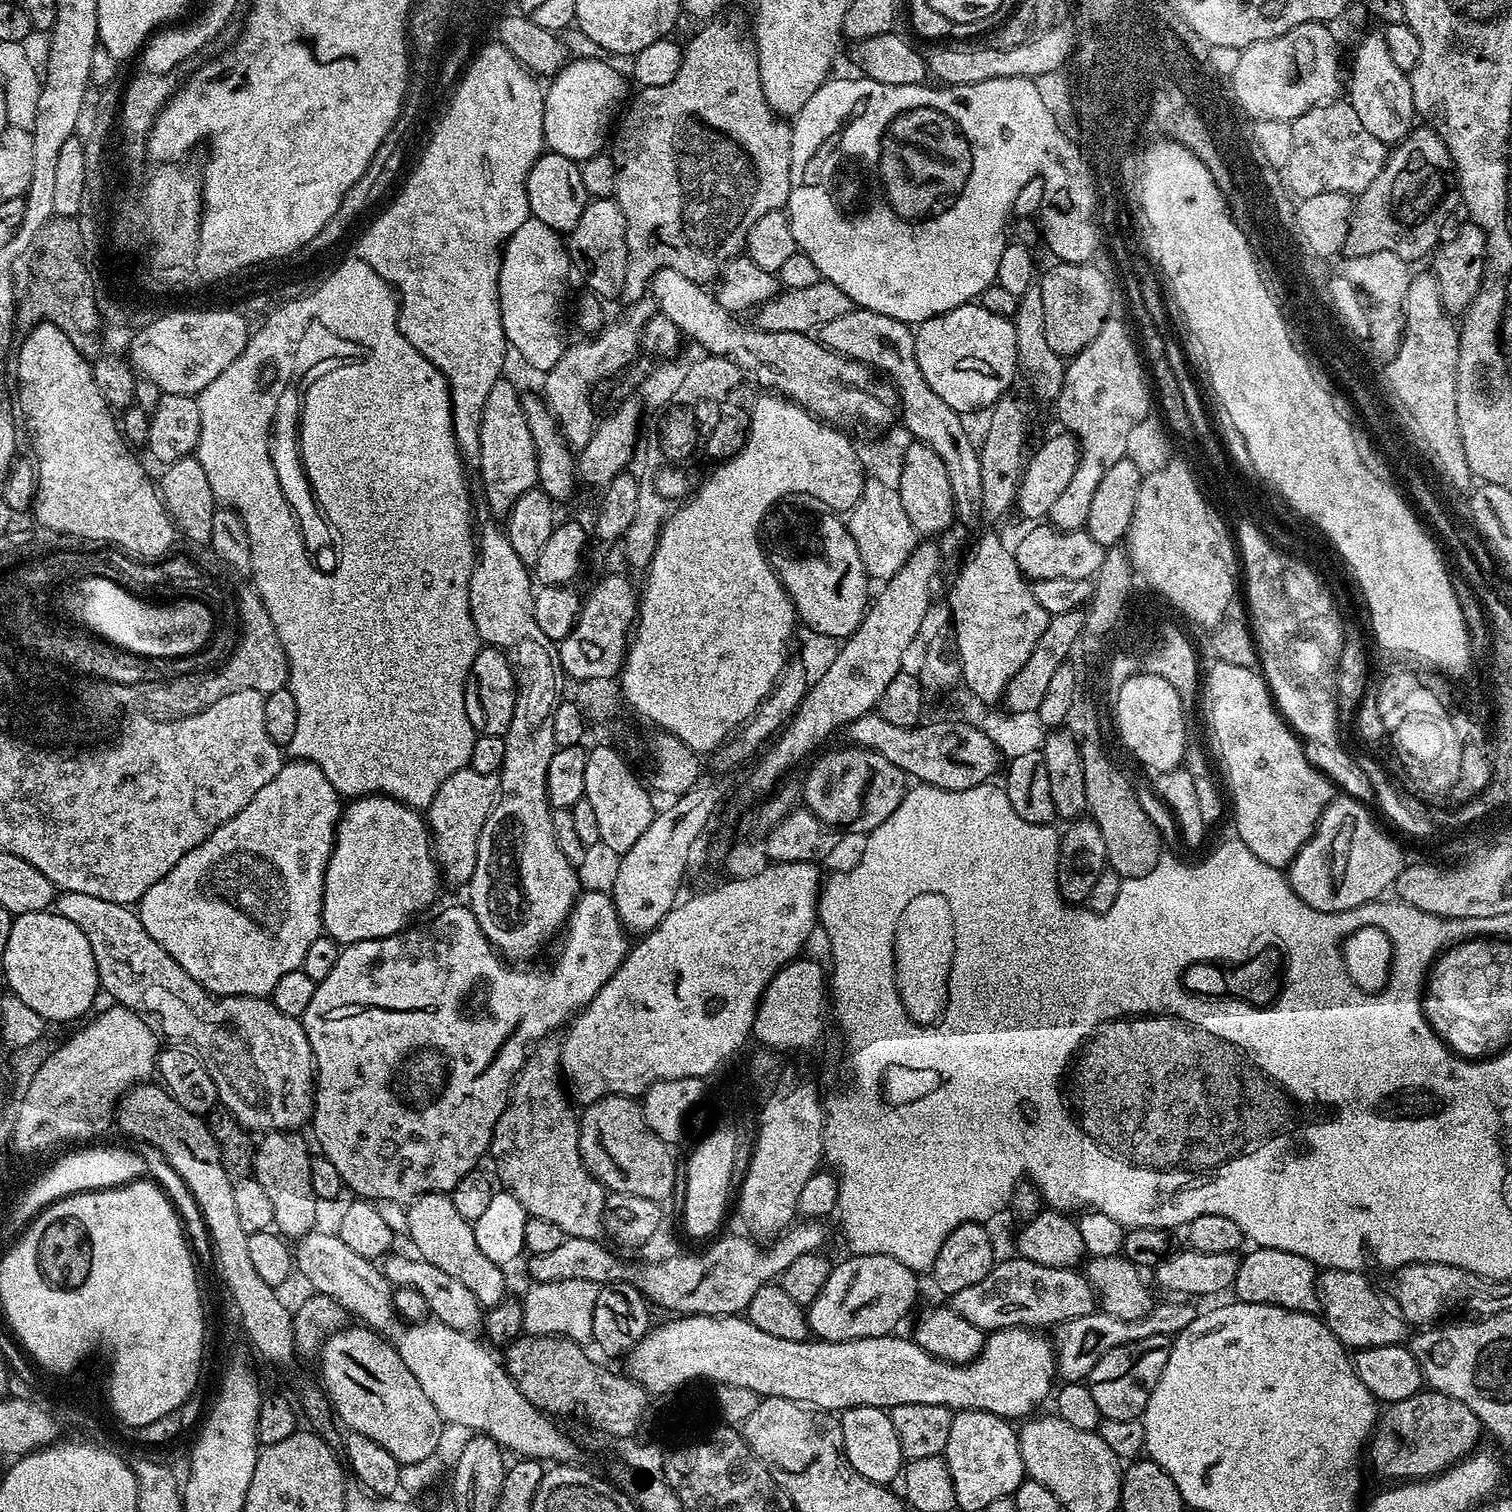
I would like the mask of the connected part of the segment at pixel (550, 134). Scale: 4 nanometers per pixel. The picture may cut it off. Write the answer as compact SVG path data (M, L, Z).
M594 56L572 58L551 77L549 84L552 85L547 85L544 94L544 143L547 151L577 162L605 151L614 121L629 95L629 81L626 76L624 81L623 74L604 60L607 59Z

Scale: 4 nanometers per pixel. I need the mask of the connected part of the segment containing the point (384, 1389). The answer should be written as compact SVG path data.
M345 1326L332 1332L324 1339L320 1346L320 1380L324 1395L328 1398L331 1411L335 1419L345 1424L345 1429L366 1434L366 1438L378 1442L394 1454L394 1458L401 1466L422 1462L424 1459L437 1455L436 1447L440 1444L440 1435L446 1429L445 1421L440 1419L438 1410L434 1410L434 1402L426 1398L422 1386L418 1386L418 1378L410 1374L406 1362L396 1352L396 1348L388 1343L378 1332L373 1332L367 1326Z

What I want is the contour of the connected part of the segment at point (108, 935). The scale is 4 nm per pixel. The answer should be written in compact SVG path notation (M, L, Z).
M60 892L54 901L54 910L86 934L101 989L108 991L119 1007L129 1008L141 1016L165 1045L184 1048L194 1054L194 1058L206 1066L206 1074L214 1078L219 1103L241 1127L252 1134L296 1132L311 1121L314 1103L312 1047L299 1019L280 1013L271 999L263 996L214 996L207 992L154 942L154 938L150 938L150 934L146 934L139 915L129 905L106 902L106 898L93 898L90 894Z

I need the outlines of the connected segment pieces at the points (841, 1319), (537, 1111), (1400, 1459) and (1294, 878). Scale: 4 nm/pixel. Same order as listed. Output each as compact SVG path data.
M855 1254L847 1257L840 1265L833 1267L828 1273L826 1282L814 1298L814 1302L807 1305L808 1327L813 1337L830 1342L846 1342L858 1338L878 1338L895 1333L896 1328L908 1316L908 1311L916 1304L917 1273L911 1272L898 1258L890 1258L886 1254Z
M533 1051L516 1076L512 1091L508 1093L507 1106L495 1117L496 1129L492 1135L490 1160L492 1156L496 1163L495 1179L500 1179L504 1183L501 1185L512 1192L518 1202L522 1202L529 1216L554 1222L554 1226L558 1226L565 1237L600 1240L605 1231L606 1189L588 1173L587 1166L582 1162L580 1125L574 1112L572 1116L572 1108L568 1105L569 1093L566 1088L564 1093L563 1087L557 1053Z
M1421 1390L1415 1392L1410 1398L1402 1398L1402 1402L1387 1405L1379 1413L1376 1427L1372 1429L1371 1437L1366 1445L1366 1460L1367 1463L1368 1460L1372 1463L1372 1468L1378 1475L1392 1480L1388 1482L1399 1480L1411 1482L1429 1476L1438 1476L1445 1468L1475 1453L1481 1447L1480 1436L1484 1435L1484 1425L1474 1414L1474 1410L1470 1410L1470 1406L1462 1406L1458 1398L1450 1398L1441 1392Z
M1343 794L1333 795L1331 802L1324 805L1314 834L1300 847L1286 872L1289 884L1306 906L1323 912L1341 912L1379 901L1383 897L1380 895L1395 885L1398 874L1406 867L1403 850L1372 821L1364 808L1367 807L1361 801Z

